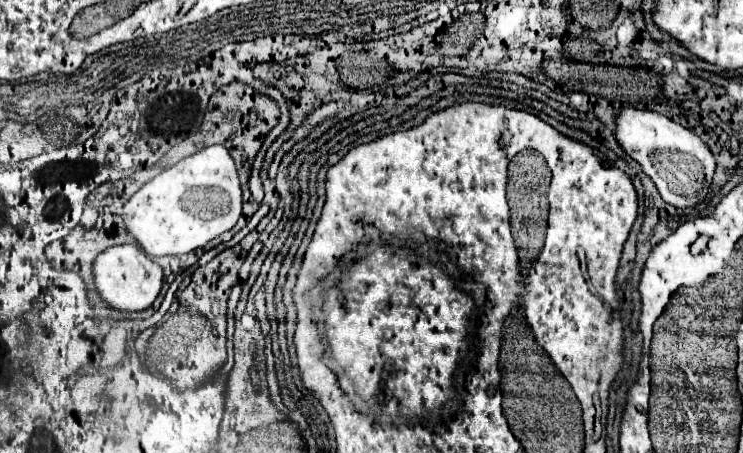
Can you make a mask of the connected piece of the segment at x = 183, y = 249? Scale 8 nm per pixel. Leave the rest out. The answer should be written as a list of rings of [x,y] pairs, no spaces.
[[[221,144],[183,158],[147,182],[123,208],[123,222],[149,256],[187,254],[231,230],[241,216],[241,182],[229,150]]]

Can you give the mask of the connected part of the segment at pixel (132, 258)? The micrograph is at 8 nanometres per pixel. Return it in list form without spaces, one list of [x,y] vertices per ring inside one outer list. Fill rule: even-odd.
[[[111,246],[99,258],[93,266],[95,274],[95,286],[103,300],[121,312],[139,312],[149,308],[155,298],[161,292],[163,286],[163,272],[161,266],[151,262],[151,258],[139,248],[139,246]]]

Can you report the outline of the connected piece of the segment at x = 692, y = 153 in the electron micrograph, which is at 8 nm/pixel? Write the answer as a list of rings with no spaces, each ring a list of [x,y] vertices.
[[[629,106],[617,114],[613,136],[621,144],[625,154],[631,156],[655,182],[665,202],[675,208],[693,208],[705,200],[715,172],[715,158],[707,144],[701,142],[701,138],[691,130],[675,124],[659,112]]]

